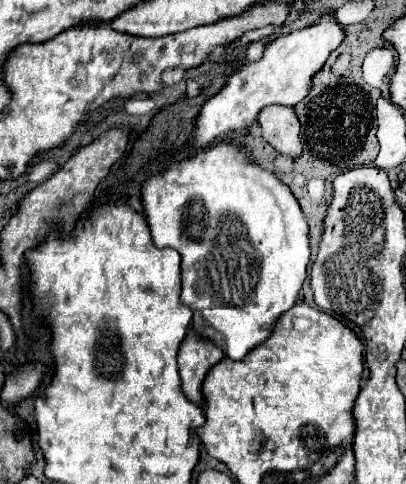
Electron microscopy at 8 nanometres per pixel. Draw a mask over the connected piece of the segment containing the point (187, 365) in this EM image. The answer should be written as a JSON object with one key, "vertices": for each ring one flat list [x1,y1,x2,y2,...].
{"vertices":[[189,332,179,348,179,374,183,382,185,396,203,406,203,394,201,384,205,380,205,374,213,364,217,364,223,358,223,352,215,348,215,344,207,344,207,340,199,340,195,332]]}

